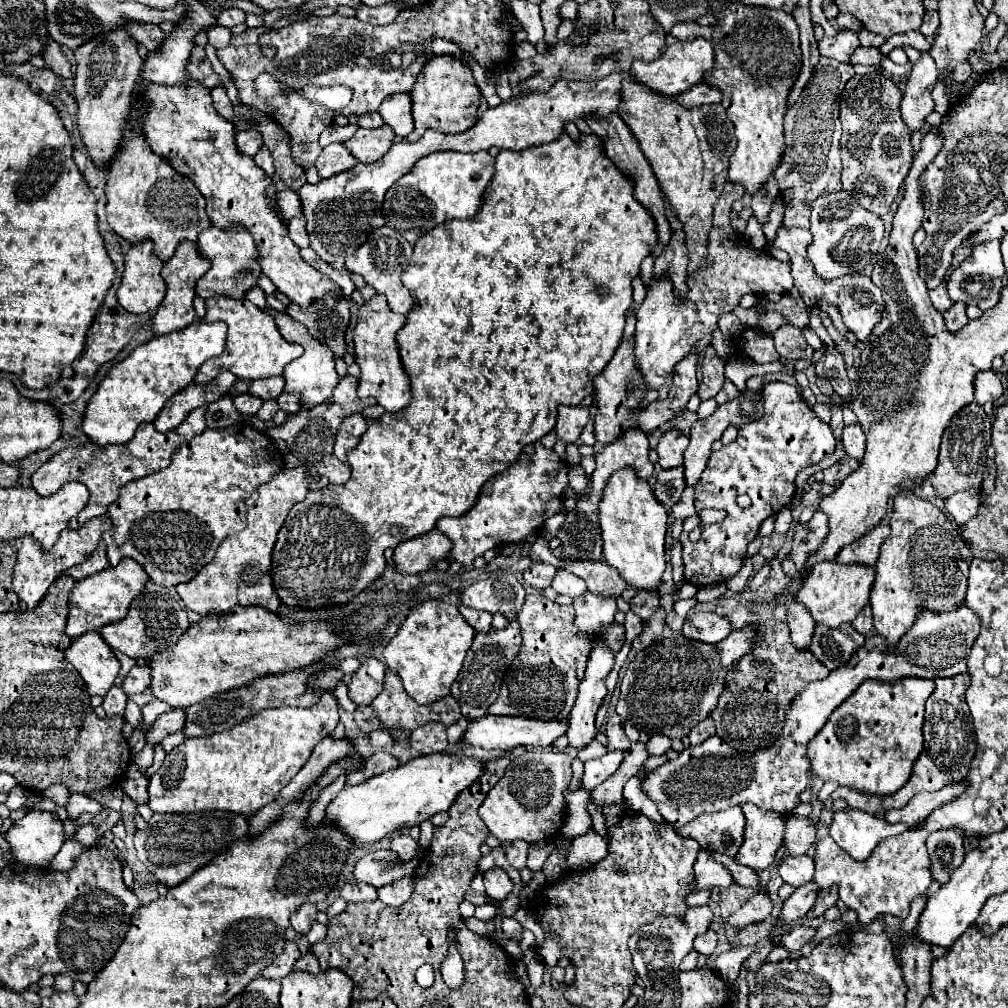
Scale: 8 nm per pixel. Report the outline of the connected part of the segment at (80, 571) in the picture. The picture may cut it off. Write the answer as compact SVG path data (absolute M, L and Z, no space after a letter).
M100 541L98 547L96 547L96 551L94 551L84 563L80 563L80 565L76 565L76 567L70 567L70 569L64 571L64 573L70 575L70 577L74 577L74 579L78 581L78 579L84 579L84 577L88 577L88 575L94 575L94 573L106 569L108 565L110 565L110 563L108 563L108 559L106 559L106 543Z

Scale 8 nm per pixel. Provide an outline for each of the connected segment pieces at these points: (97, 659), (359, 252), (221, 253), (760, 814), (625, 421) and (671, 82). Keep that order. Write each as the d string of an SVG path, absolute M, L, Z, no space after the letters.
M88 631L72 641L66 659L80 671L90 695L106 695L120 673L120 661L98 631Z
M380 227L380 229L372 231L368 241L362 247L358 247L354 255L350 255L346 259L346 267L350 271L362 275L366 279L366 283L376 289L376 293L386 295L388 305L390 305L390 309L394 313L408 315L412 311L414 299L412 299L410 291L404 287L404 283L402 283L402 273L410 265L410 259L412 259L412 245L398 231L394 231L390 227Z
M234 223L228 229L208 227L208 231L202 231L198 237L198 249L200 249L200 255L212 261L210 271L204 277L200 277L196 285L196 293L202 299L210 299L216 295L242 299L252 287L256 287L256 281L262 275L262 267L258 263L258 245L254 237L248 235L246 227L242 227L240 223Z
M742 803L740 807L746 817L746 829L744 843L736 859L756 871L766 869L772 863L776 849L784 841L786 819L780 813L764 811L752 803Z
M622 341L620 347L616 349L612 361L594 379L596 399L598 399L598 415L594 419L594 427L596 427L596 441L600 441L602 445L610 445L610 443L618 441L628 429L632 429L632 419L628 419L632 409L646 407L650 401L658 399L658 391L644 387L640 373L636 371L636 367L632 367L632 363L634 363L632 341Z
M692 39L692 41L682 41L682 43L674 43L670 45L656 61L652 63L642 63L636 61L630 69L630 73L642 81L644 85L648 85L650 89L662 93L662 95L676 95L676 93L684 93L688 89L692 89L692 85L698 85L704 81L704 77L708 73L712 73L714 69L714 47L708 39Z

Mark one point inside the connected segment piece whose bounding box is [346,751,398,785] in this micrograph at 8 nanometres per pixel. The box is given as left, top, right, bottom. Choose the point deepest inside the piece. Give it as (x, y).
(379, 762)

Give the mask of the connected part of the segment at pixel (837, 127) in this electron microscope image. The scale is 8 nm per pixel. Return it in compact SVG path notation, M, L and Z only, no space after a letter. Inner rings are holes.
M820 57L818 65L812 71L810 81L802 89L794 107L786 111L786 151L780 169L776 169L774 177L780 185L780 195L784 199L784 227L802 227L808 229L808 217L812 211L812 203L826 193L840 191L840 135L842 123L838 119L840 111L840 95L848 79L854 75L854 67L850 63L840 63L834 59Z

